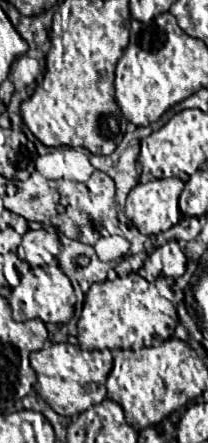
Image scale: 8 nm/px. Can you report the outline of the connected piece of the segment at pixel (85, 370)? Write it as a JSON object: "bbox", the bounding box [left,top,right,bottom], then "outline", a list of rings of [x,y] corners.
{"bbox":[31,342,113,416],"outline":[[[68,342],[52,343],[51,348],[43,348],[31,354],[31,366],[37,376],[35,391],[57,414],[75,416],[87,408],[101,404],[107,396],[105,380],[113,366],[113,356],[109,350],[81,350]]]}

